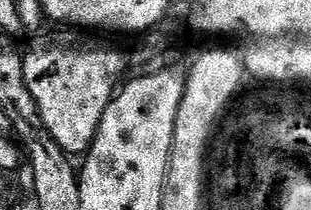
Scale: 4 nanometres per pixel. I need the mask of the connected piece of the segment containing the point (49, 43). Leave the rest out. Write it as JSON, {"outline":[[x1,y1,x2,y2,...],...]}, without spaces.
{"outline":[[57,30,50,36,37,34,23,52,23,74,27,82,27,90,31,92,31,98,37,103,37,114,41,121,41,127,48,132,50,138,61,147,66,154,84,154,88,152,97,136,103,114,107,110,110,100,118,91,117,79,127,64,127,56,124,56,117,48,108,48,97,40,92,40,92,35,82,34,77,30]]}

